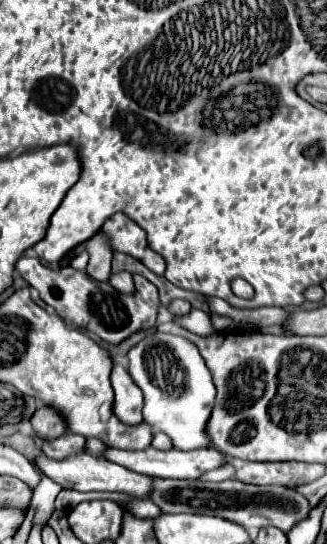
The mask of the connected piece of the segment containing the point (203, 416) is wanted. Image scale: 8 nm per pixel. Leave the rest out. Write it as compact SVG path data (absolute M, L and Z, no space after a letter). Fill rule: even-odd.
M148 332L146 338L128 352L130 376L144 392L144 420L164 432L178 450L214 448L206 436L206 424L214 408L216 388L198 348L172 334ZM188 348L188 350L180 350Z

